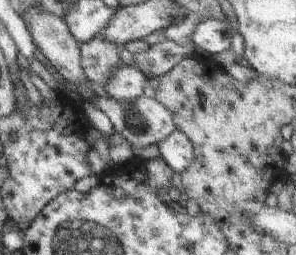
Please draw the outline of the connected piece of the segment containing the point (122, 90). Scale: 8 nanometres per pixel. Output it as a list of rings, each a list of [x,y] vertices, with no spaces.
[[[121,63],[121,67],[113,72],[111,81],[103,88],[116,102],[134,100],[143,96],[146,79],[134,67]]]

